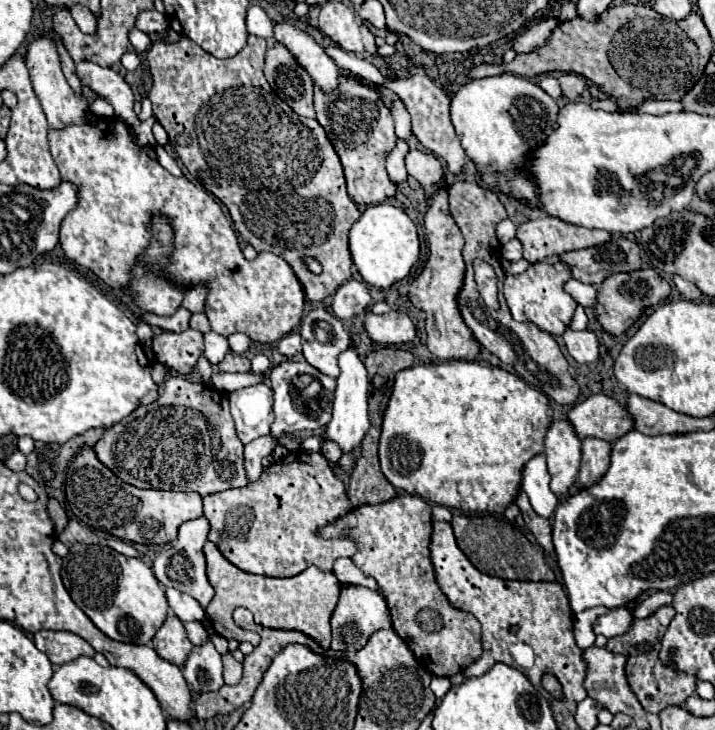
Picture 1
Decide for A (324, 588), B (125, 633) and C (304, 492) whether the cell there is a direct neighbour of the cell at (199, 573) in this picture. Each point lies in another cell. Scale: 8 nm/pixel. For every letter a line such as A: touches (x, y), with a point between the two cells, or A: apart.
A: touches (207, 575)
B: touches (156, 577)
C: touches (209, 526)

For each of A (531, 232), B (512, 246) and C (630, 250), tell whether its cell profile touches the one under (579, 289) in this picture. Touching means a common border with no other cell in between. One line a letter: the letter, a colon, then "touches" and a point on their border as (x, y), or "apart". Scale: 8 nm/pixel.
A: apart
B: apart
C: touches (584, 282)

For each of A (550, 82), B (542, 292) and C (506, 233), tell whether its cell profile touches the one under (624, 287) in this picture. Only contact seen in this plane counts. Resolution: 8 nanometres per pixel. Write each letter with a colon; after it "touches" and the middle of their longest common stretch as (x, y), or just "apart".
A: apart
B: apart
C: apart

